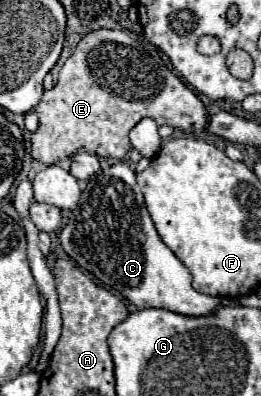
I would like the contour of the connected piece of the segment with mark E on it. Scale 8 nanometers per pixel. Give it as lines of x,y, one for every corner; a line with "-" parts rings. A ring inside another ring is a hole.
96,30
86,34
76,46
74,54
64,62
60,70
60,78
56,86
44,92
40,104
36,106
36,114
40,118
38,130
32,134
32,156
42,164
54,164
58,160
66,160
78,150
86,150
100,158
126,158
130,150
128,132
142,120
152,118
158,126
168,124
180,130
200,132
206,130
210,114
202,100
190,90
182,80
164,64
154,60
134,38
134,34
126,30

